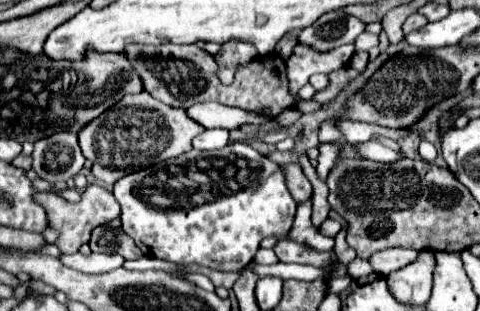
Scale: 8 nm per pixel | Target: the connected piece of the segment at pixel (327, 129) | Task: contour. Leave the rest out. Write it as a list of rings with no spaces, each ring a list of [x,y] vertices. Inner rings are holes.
[[[323,121],[319,129],[319,143],[329,143],[329,141],[343,141],[343,135],[335,127],[335,121]]]

